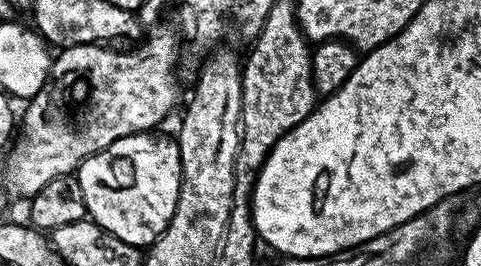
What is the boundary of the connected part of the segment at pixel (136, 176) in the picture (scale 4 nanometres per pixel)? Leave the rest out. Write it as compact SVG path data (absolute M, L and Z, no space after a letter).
M141 133L130 137L122 137L118 141L114 141L114 145L110 145L105 151L99 151L90 157L86 157L80 162L77 171L74 172L78 185L82 185L82 197L86 197L87 218L93 219L98 225L102 225L102 229L106 229L106 233L114 233L114 237L119 237L122 241L141 249L151 247L157 237L168 228L170 217L174 217L176 212L178 193L180 192L180 144L175 138L167 139L164 135L156 134L160 133Z

